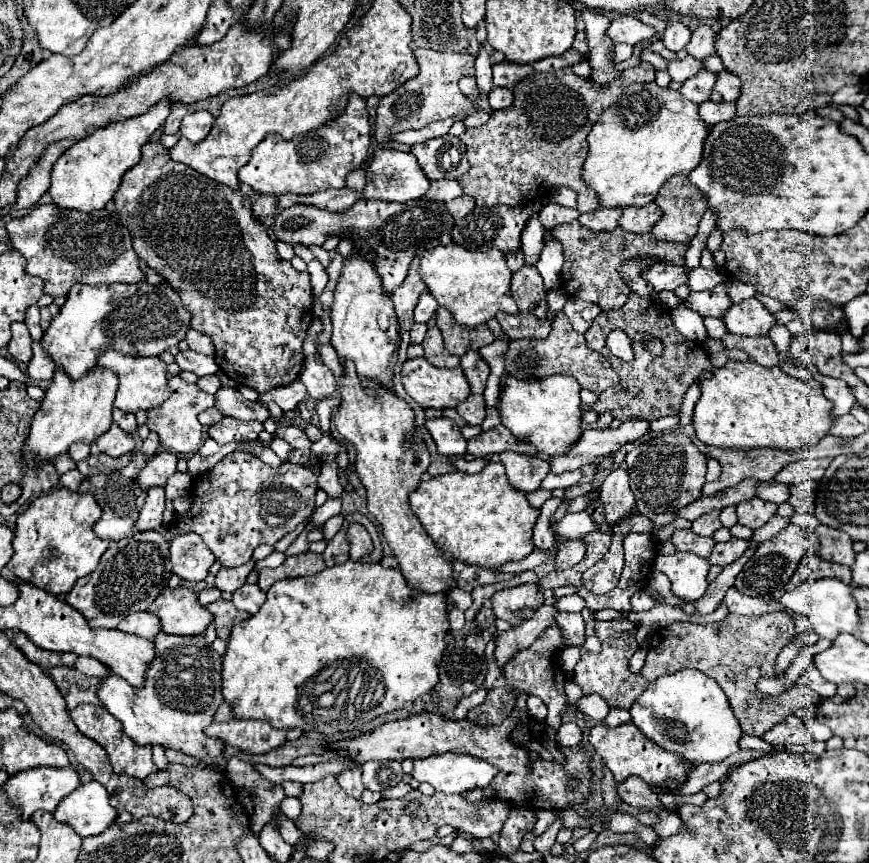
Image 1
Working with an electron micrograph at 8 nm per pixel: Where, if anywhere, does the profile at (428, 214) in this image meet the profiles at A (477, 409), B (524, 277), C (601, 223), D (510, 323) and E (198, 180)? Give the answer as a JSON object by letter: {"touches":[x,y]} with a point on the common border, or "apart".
{"A":"apart","B":"apart","C":"apart","D":"apart","E":{"touches":[271,234]}}

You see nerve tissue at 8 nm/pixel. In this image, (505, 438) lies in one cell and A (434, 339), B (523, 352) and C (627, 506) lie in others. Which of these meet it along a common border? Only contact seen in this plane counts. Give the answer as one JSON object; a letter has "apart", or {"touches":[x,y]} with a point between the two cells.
{"A":"apart","B":"apart","C":"apart"}

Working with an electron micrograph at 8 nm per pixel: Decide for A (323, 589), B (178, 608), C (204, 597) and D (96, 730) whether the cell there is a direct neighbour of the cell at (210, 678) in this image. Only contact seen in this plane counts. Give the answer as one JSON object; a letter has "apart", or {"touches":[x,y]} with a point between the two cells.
{"A":{"touches":[221,680]},"B":{"touches":[180,635]},"C":"apart","D":{"touches":[122,727]}}

